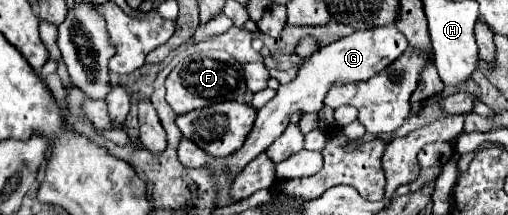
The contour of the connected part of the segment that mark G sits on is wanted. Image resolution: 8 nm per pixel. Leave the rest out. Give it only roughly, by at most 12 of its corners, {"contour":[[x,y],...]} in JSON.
{"contour":[[397,27],[325,45],[257,111],[227,161],[239,175],[287,129],[319,113],[331,85],[371,79],[409,43]]}

